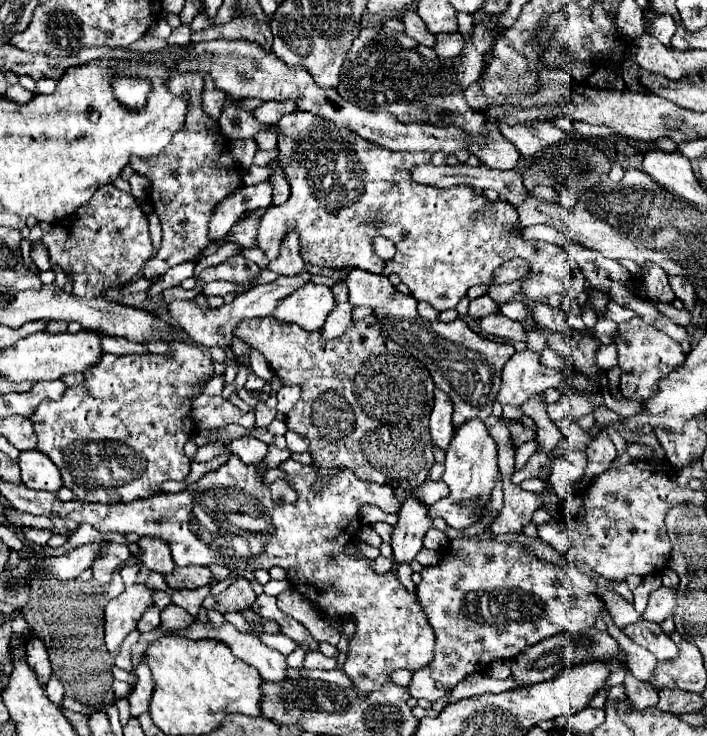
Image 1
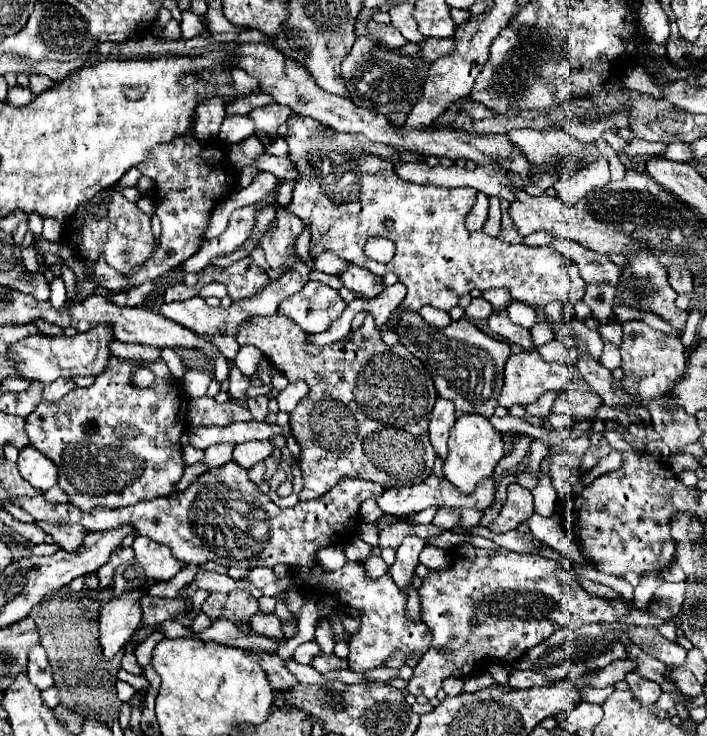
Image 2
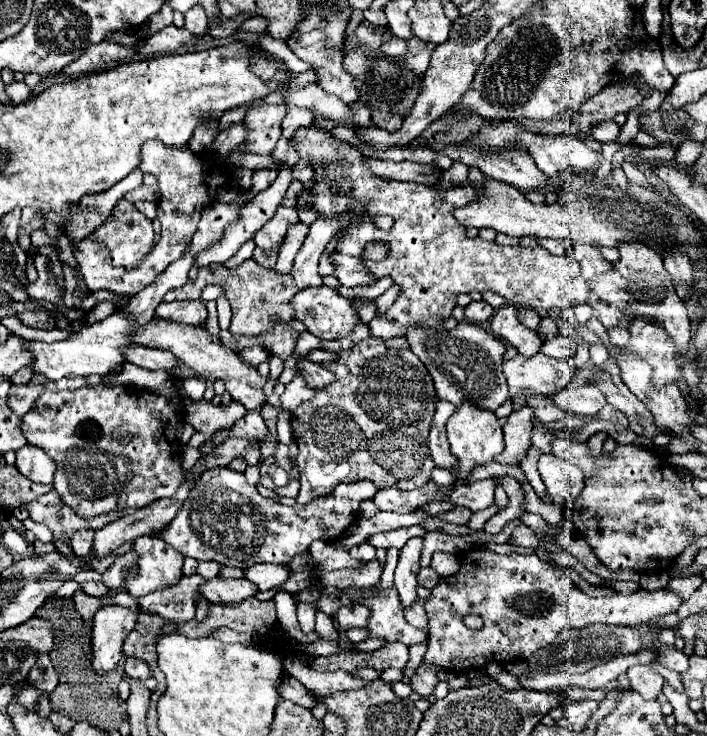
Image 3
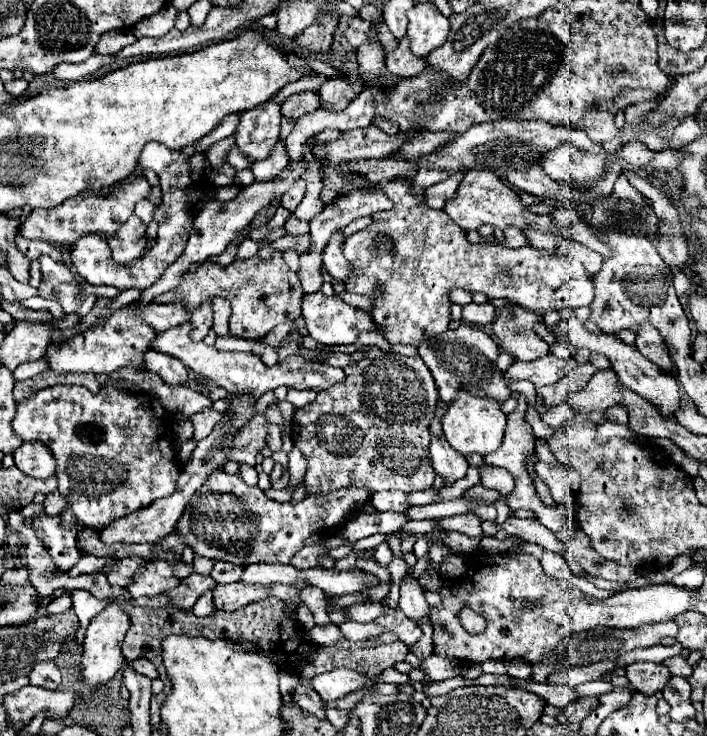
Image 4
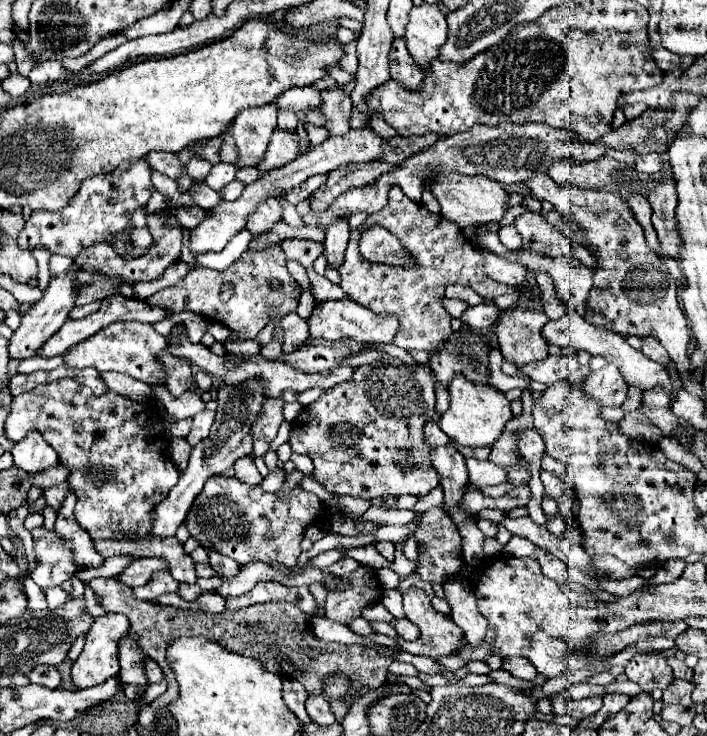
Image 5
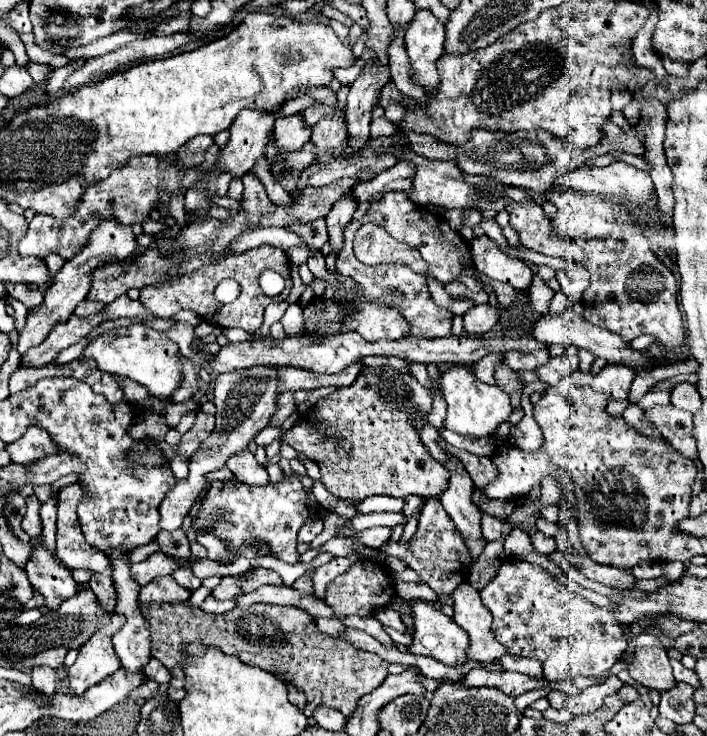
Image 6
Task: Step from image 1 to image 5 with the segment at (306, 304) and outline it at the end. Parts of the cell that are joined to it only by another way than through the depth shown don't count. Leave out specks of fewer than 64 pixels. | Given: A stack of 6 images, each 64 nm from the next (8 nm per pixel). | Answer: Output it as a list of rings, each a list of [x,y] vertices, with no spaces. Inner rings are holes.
[[[346,298],[346,300],[328,300],[320,306],[314,308],[312,316],[308,318],[308,328],[310,328],[310,334],[314,338],[324,338],[324,340],[342,340],[342,338],[354,338],[358,342],[392,342],[400,324],[398,324],[398,318],[388,314],[388,316],[380,316],[376,314],[374,310],[354,302],[352,298]]]

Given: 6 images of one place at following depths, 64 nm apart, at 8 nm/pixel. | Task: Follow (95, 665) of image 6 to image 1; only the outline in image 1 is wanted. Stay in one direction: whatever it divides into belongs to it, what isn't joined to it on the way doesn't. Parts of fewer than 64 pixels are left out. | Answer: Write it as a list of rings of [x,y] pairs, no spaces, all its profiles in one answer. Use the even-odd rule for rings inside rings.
[[[142,584],[126,588],[120,596],[108,602],[104,610],[104,640],[110,652],[114,652],[132,630],[136,630],[140,616],[150,604],[152,592]]]

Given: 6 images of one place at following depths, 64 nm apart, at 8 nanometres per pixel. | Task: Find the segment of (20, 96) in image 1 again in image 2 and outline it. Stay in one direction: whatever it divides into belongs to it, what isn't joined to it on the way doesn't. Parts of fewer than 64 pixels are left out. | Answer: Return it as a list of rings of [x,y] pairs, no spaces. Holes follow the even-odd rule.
[[[16,84],[16,86],[12,86],[12,88],[8,88],[8,102],[12,104],[12,106],[26,106],[28,102],[32,102],[32,92],[30,92],[30,88],[28,86],[20,86],[20,84]]]

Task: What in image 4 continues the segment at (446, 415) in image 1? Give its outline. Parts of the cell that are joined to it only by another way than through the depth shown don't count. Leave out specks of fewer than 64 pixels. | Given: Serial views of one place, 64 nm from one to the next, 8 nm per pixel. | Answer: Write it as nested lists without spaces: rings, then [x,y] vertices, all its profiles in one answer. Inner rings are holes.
[[[432,438],[432,442],[430,442],[430,460],[432,460],[434,472],[440,478],[444,478],[446,486],[450,486],[456,480],[466,476],[466,470],[468,470],[466,458],[460,452],[456,452],[446,440]]]

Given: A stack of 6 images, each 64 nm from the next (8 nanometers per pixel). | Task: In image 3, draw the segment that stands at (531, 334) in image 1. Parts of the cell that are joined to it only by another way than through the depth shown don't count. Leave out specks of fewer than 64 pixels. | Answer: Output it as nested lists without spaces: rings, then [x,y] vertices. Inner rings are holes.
[[[550,316],[542,318],[542,322],[540,322],[540,336],[542,336],[542,340],[550,340],[550,338],[554,338],[556,334],[558,334],[556,322],[554,322]]]

